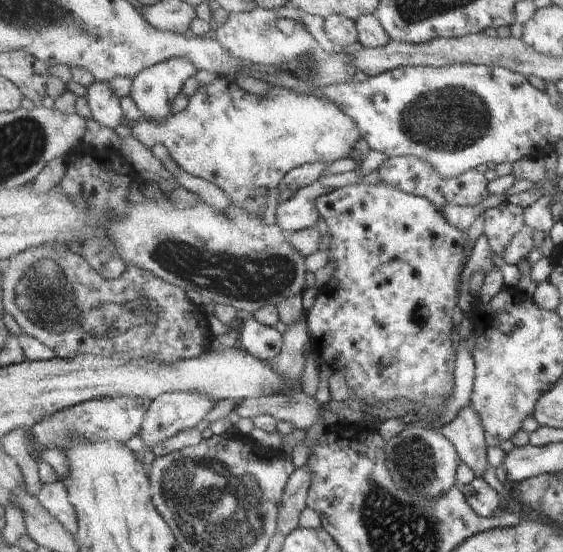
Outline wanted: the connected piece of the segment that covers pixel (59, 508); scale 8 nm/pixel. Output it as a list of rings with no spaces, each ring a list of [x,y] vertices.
[[[59,480],[51,485],[44,485],[37,498],[49,510],[49,513],[67,528],[69,533],[77,535],[80,528],[77,511],[69,499],[66,484]]]

